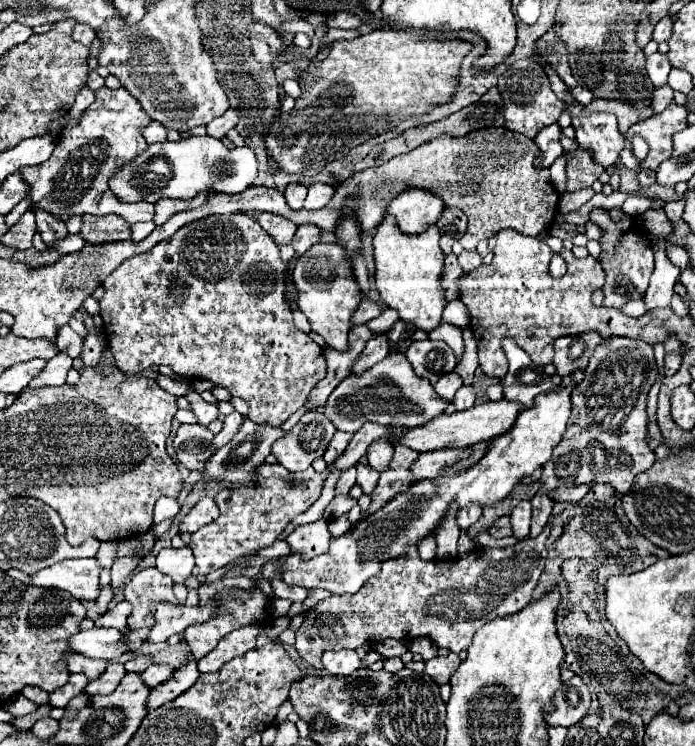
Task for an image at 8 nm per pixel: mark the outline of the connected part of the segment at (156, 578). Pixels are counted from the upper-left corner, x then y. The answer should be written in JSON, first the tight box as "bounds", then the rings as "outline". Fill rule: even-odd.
{"bounds":[123,567,177,631],"outline":[[[145,567],[143,571],[135,573],[131,581],[125,585],[123,597],[133,605],[133,611],[127,619],[129,627],[133,631],[151,627],[153,617],[149,615],[149,605],[155,601],[173,601],[177,603],[173,595],[173,581],[169,575],[163,575],[157,567]]]}

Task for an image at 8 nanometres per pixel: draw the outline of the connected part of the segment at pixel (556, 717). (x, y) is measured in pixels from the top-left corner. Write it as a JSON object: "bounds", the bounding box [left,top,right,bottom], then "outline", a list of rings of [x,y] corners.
{"bounds":[545,675,591,727],"outline":[[[575,675],[573,679],[569,679],[567,683],[563,683],[563,687],[557,691],[555,699],[557,703],[555,711],[545,715],[547,723],[551,727],[571,727],[577,721],[581,721],[591,705],[591,697],[587,691],[587,685],[583,683],[583,679],[579,675]]]}

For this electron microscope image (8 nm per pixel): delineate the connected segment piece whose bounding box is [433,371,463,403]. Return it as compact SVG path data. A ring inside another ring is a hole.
M451 371L451 373L445 373L433 387L435 387L435 391L437 391L437 395L439 397L443 397L445 401L453 401L453 397L455 397L455 393L457 393L457 389L463 385L463 381L461 381L461 377L455 373L455 371Z

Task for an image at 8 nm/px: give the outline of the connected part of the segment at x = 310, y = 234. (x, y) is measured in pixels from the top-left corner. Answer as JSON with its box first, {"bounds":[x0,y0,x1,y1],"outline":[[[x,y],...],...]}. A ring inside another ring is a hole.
{"bounds":[291,225,321,255],"outline":[[[299,225],[297,227],[297,233],[295,233],[293,241],[291,241],[295,253],[297,255],[303,255],[311,245],[319,243],[319,233],[321,231],[317,227],[313,227],[313,225]]]}

